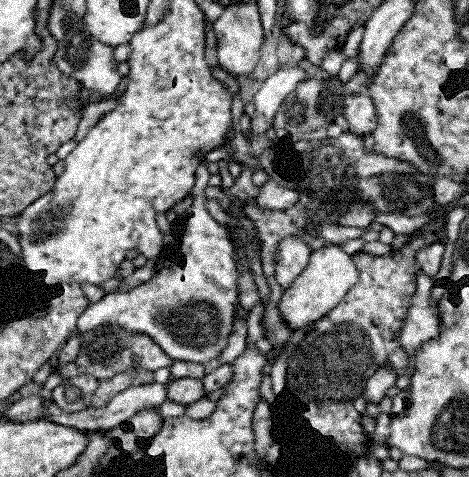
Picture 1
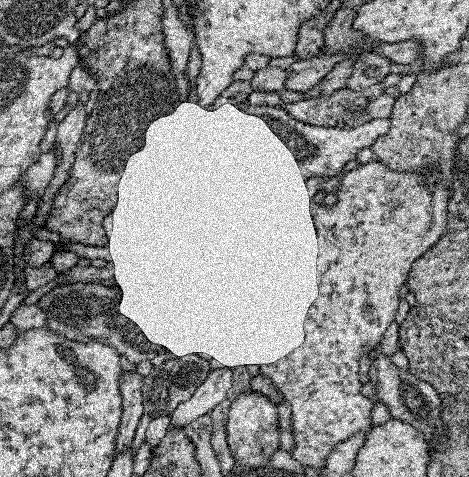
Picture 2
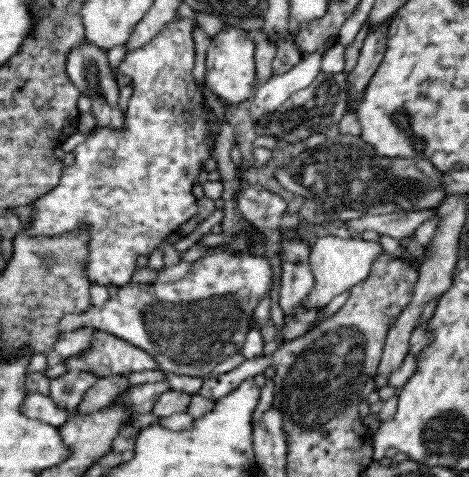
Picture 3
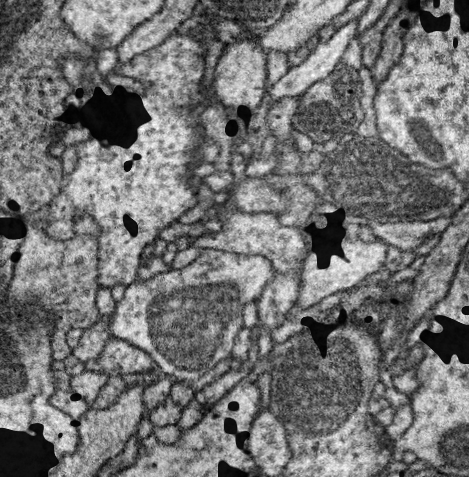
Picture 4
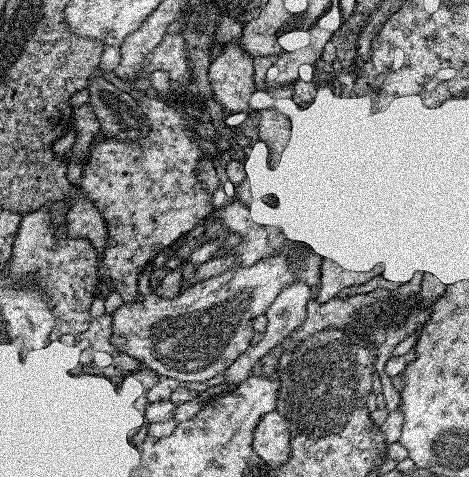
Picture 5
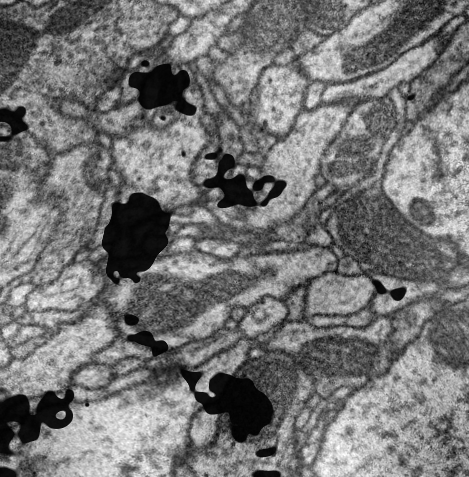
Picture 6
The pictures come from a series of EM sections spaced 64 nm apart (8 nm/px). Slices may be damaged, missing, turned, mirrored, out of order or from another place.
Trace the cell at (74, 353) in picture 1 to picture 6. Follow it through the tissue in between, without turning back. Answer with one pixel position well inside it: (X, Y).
(77, 287)

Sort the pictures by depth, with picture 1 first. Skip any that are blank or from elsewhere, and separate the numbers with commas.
1, 2, 3, 4, 5, 6

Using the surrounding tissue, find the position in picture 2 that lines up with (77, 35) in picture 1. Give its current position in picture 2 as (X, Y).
(425, 426)

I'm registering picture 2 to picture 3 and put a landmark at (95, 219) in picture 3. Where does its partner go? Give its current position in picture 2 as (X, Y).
(373, 235)

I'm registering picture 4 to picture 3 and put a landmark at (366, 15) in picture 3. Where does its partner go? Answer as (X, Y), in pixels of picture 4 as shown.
(382, 15)

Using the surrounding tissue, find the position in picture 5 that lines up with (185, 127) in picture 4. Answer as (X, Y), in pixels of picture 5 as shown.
(198, 121)

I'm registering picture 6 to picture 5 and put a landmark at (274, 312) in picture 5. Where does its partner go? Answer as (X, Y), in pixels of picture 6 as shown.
(253, 310)

